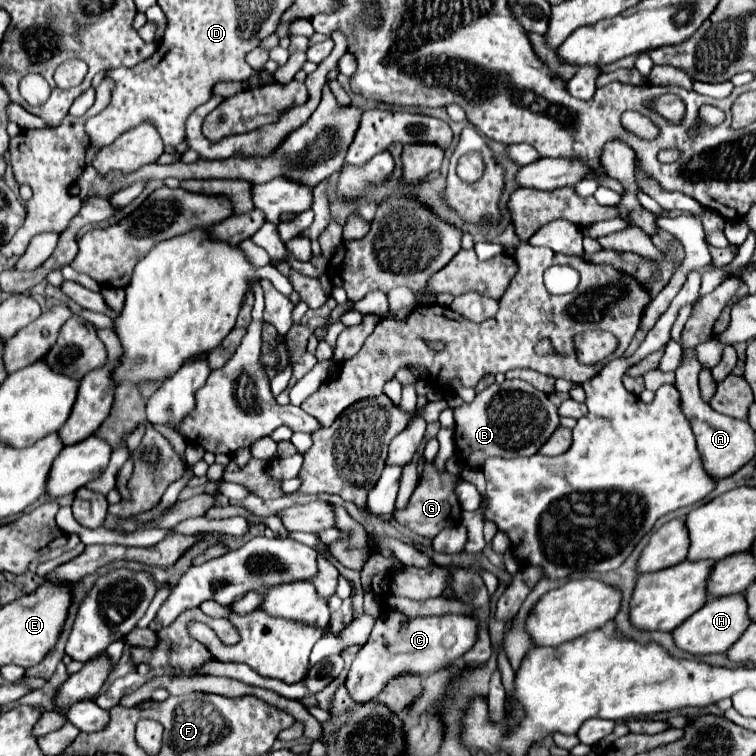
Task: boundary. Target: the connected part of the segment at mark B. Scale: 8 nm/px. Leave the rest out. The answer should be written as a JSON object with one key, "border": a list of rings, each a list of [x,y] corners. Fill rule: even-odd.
{"border":[[[504,380],[502,384],[490,384],[486,390],[476,394],[470,404],[462,404],[454,410],[456,420],[456,436],[460,438],[456,444],[456,456],[462,464],[480,466],[488,456],[500,458],[518,458],[532,456],[540,450],[540,446],[550,438],[550,434],[560,426],[558,408],[548,400],[548,396],[524,380]]]}

